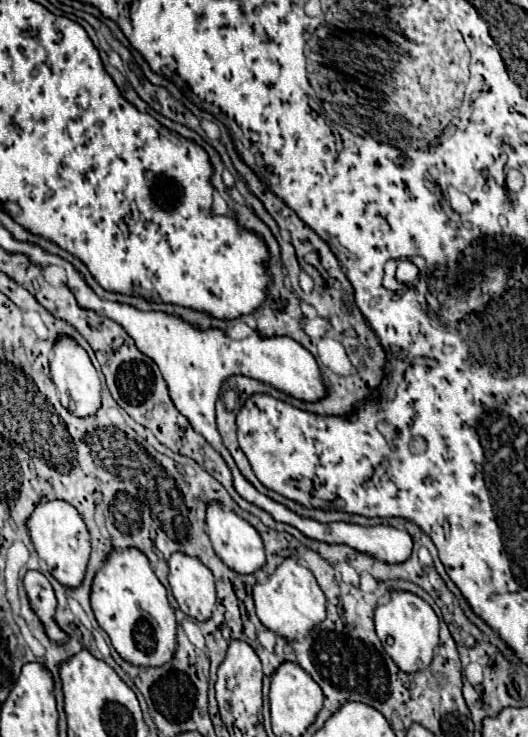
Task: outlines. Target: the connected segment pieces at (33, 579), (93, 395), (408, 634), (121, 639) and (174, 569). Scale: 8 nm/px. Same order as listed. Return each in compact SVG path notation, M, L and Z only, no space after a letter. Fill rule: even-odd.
M32 570L24 576L24 588L26 588L26 594L28 594L30 608L34 610L34 614L42 622L46 636L60 646L66 644L70 640L70 636L54 620L56 596L54 596L54 590L52 590L48 578L42 572Z
M60 338L54 346L54 356L50 358L50 374L60 392L60 404L74 416L94 416L100 408L100 380L84 348L80 348L72 338Z
M390 592L390 594L392 594L390 602L376 608L374 616L376 634L384 642L384 650L388 652L388 656L402 672L406 674L420 672L428 668L434 656L434 648L438 646L438 616L430 608L430 604L426 604L416 594L410 592ZM386 636L394 638L392 646L386 646Z
M128 548L122 552L112 552L92 582L90 600L100 628L110 636L110 642L114 650L122 656L122 660L128 660L132 666L142 666L142 668L156 668L172 660L172 652L176 650L174 610L168 604L166 588L160 584L160 580L156 578L154 570L148 564L148 558L140 550Z
M180 552L168 560L168 566L168 580L180 610L198 622L208 620L216 604L212 572L200 560Z

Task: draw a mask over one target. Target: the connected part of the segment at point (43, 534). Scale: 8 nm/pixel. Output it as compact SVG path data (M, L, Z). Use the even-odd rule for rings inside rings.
M62 500L42 502L28 520L28 530L38 556L48 564L50 574L66 588L78 588L86 574L86 564L90 558L90 536L84 520L70 504Z

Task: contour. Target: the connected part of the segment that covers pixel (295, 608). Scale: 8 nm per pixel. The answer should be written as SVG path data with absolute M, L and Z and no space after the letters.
M286 558L264 584L254 586L254 602L260 622L288 642L296 642L306 636L326 616L324 592L320 590L314 574L306 566L300 566L294 558Z

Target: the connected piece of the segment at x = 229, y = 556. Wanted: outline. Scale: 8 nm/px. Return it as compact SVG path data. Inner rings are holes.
M212 502L206 512L206 524L208 524L208 536L214 546L214 552L228 568L232 568L234 572L240 572L240 574L252 574L266 564L262 538L246 520L242 520L234 512L226 512L220 504Z

